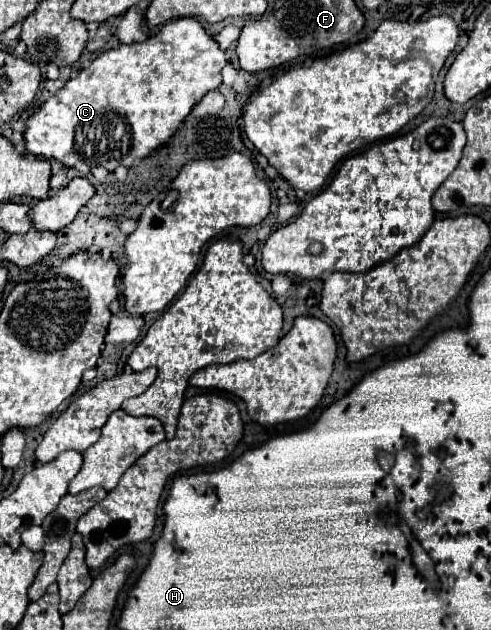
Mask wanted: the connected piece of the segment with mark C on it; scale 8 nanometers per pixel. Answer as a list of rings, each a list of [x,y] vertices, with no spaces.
[[[194,17],[170,21],[158,35],[142,43],[120,45],[118,49],[100,53],[90,67],[82,69],[60,91],[56,91],[56,95],[28,119],[24,131],[26,151],[36,157],[56,159],[66,167],[74,167],[78,161],[84,161],[88,167],[106,165],[106,169],[132,165],[136,159],[144,159],[152,149],[166,143],[192,107],[208,91],[220,87],[220,71],[226,63],[228,61],[220,45]]]

